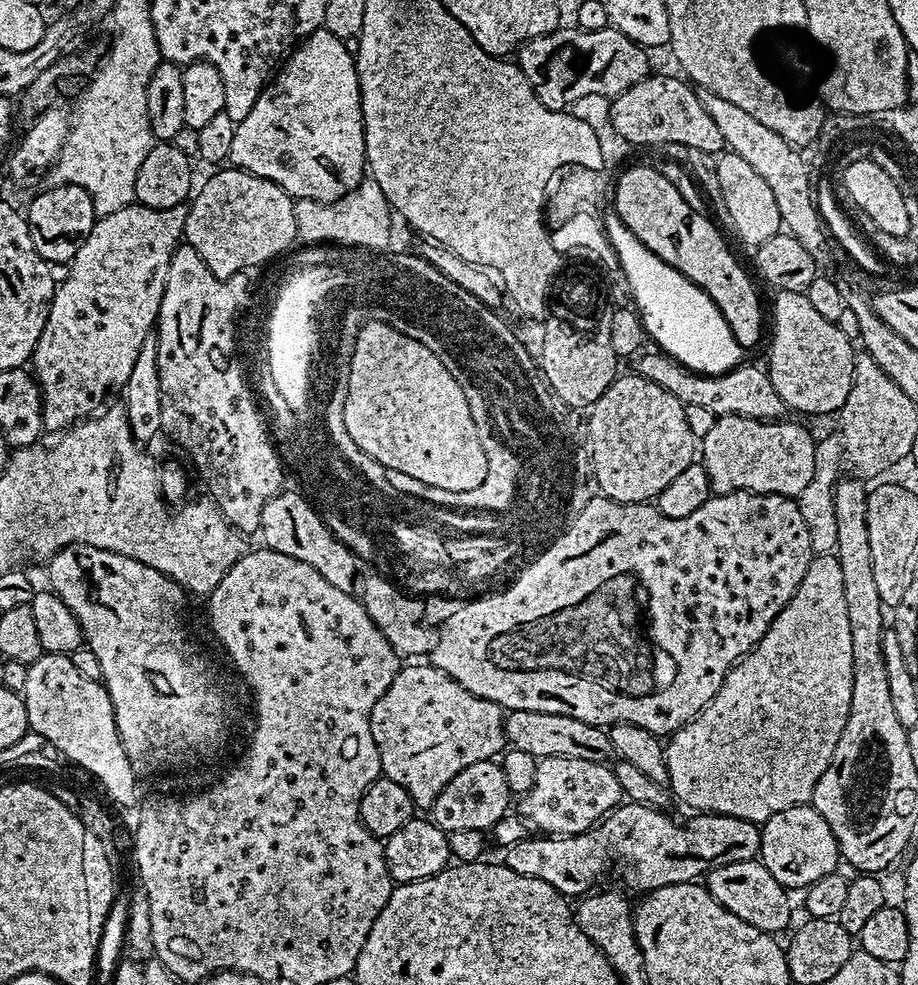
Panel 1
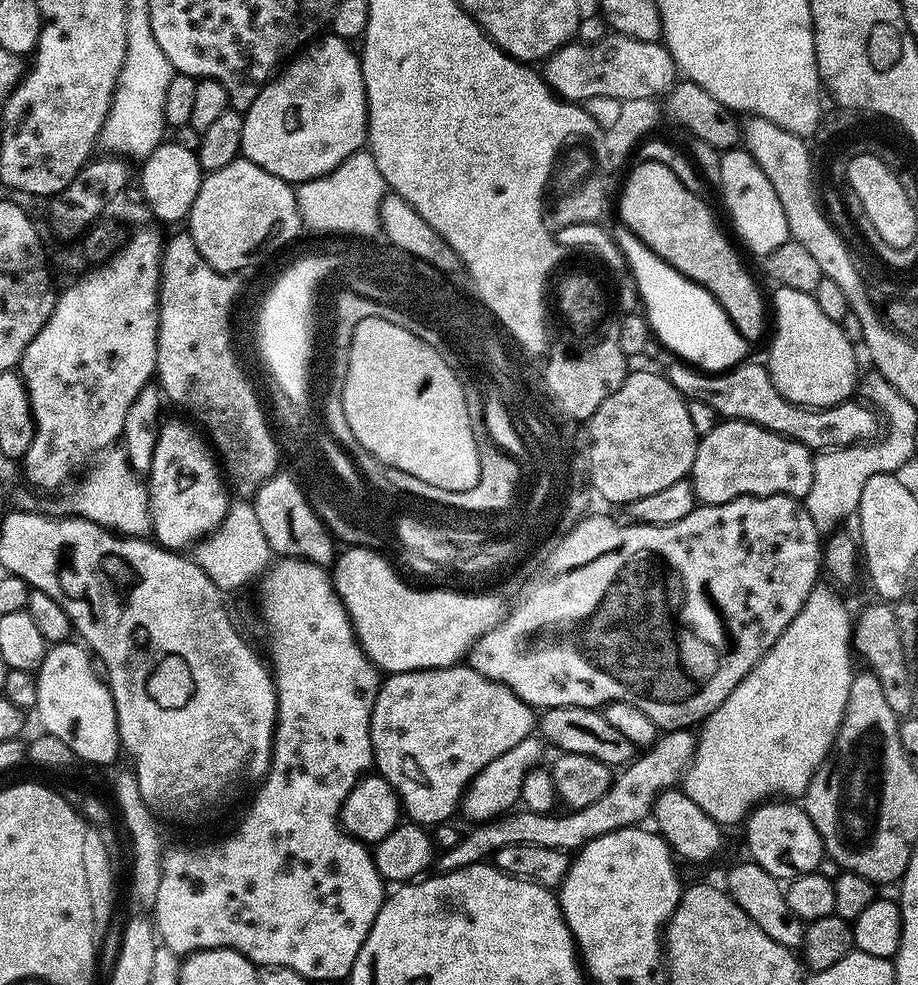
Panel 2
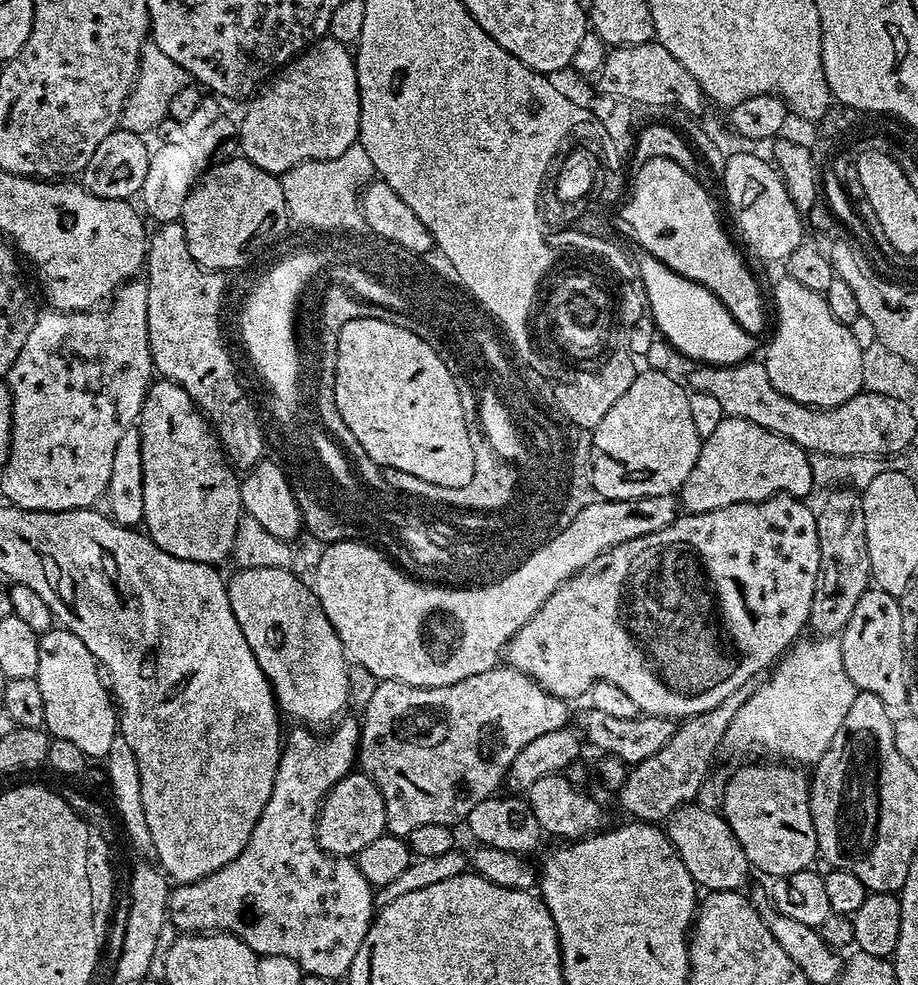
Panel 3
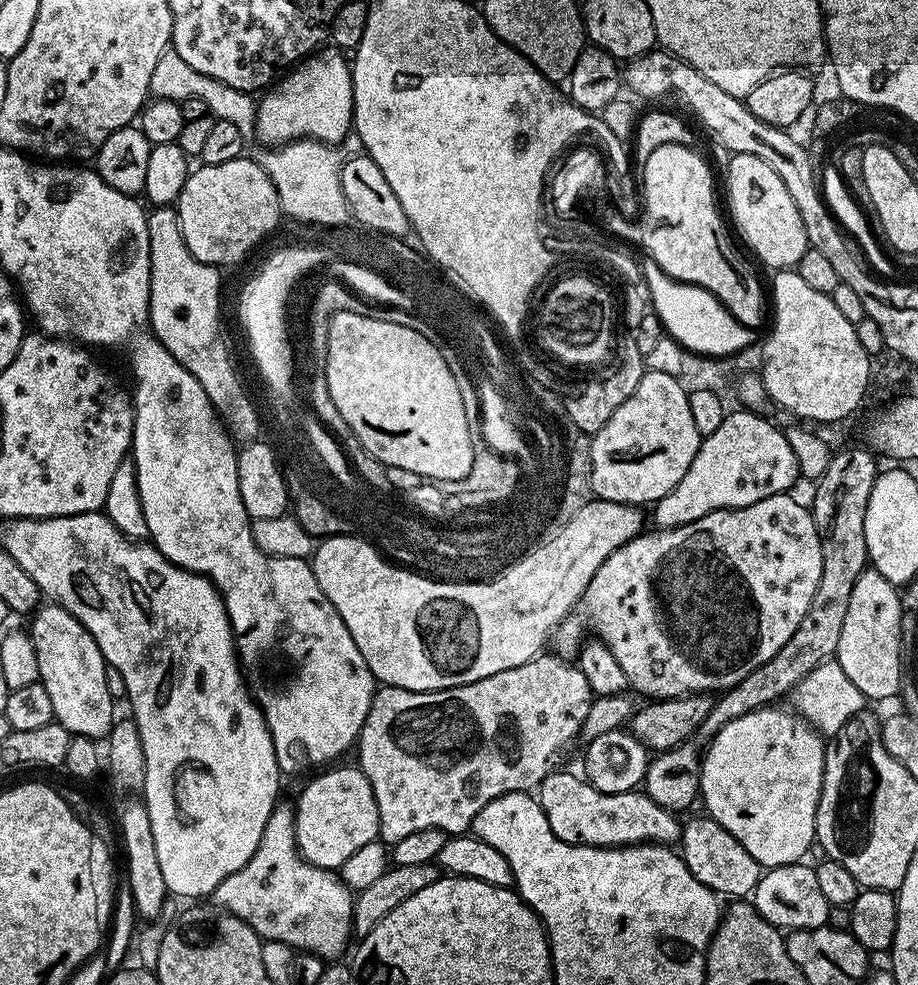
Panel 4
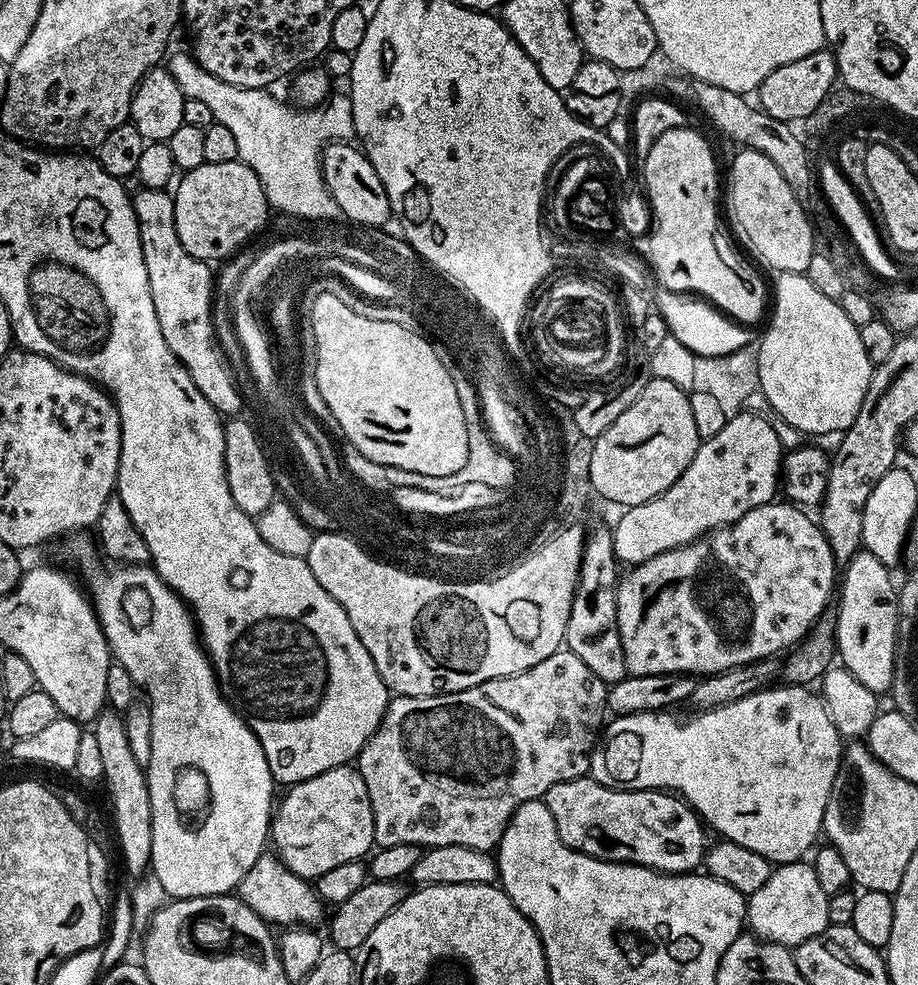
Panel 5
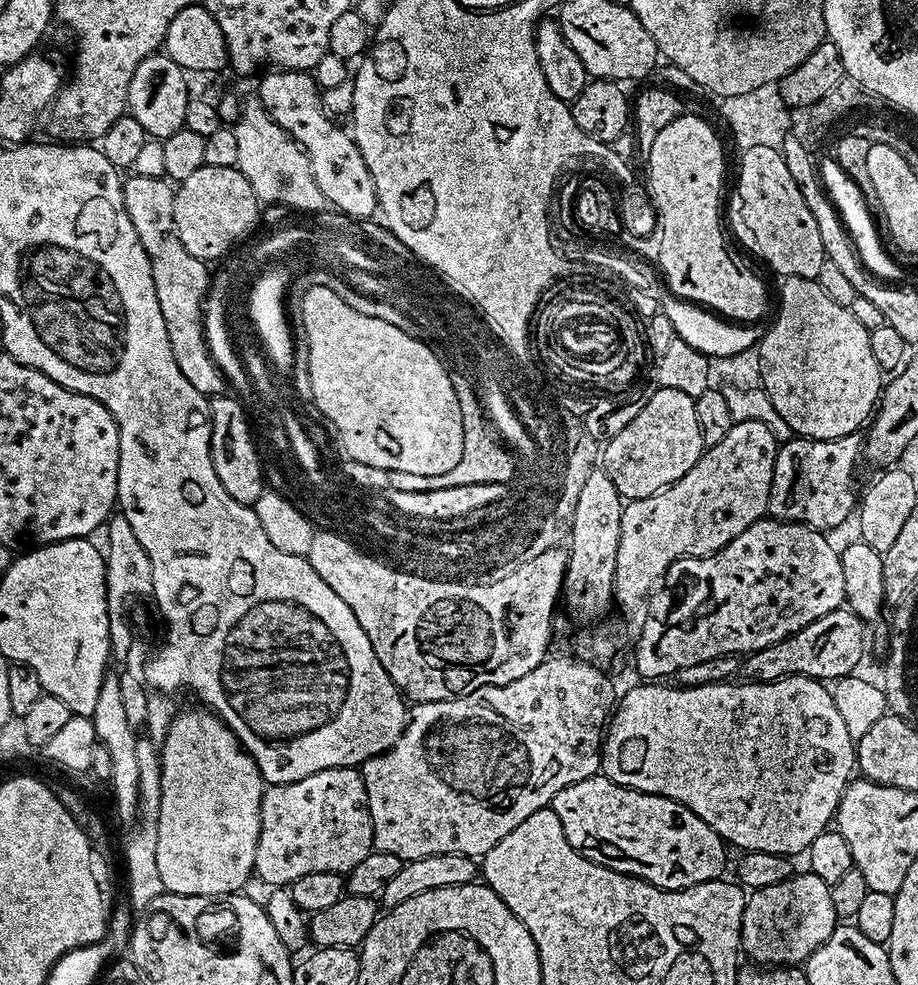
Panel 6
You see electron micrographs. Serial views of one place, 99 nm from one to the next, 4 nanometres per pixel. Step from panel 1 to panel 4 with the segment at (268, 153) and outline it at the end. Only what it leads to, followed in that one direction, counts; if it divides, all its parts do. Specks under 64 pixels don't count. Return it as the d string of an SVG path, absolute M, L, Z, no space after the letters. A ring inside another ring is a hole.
M324 46L313 52L311 56L304 57L304 59L299 61L287 74L281 75L279 79L271 85L270 90L265 91L263 95L259 97L256 106L255 139L260 139L261 142L264 143L264 146L279 146L281 144L287 144L289 140L320 140L324 144L336 146L339 145L340 141L348 137L354 128L354 117L352 115L352 65L349 57L346 58L344 56L347 55L345 55L341 49L335 46Z

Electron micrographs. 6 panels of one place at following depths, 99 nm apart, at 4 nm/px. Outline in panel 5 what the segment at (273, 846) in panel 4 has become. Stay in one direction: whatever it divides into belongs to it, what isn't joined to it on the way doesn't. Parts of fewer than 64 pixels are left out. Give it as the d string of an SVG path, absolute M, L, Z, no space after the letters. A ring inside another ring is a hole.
M265 854L250 866L248 873L242 878L238 889L240 899L254 910L270 926L316 926L319 925L320 915L326 911L325 905L319 896L316 895L316 889L309 881L303 880L298 874L294 874L281 861L280 857L275 854Z

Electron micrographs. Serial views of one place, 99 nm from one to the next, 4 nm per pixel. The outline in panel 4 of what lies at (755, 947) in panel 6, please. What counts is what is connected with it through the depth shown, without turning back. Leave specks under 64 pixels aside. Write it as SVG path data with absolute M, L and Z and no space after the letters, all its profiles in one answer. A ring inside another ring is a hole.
M808 862L767 869L761 875L750 900L755 904L758 914L766 918L766 922L781 930L804 932L808 928L823 928L828 922L830 905L818 887L815 867L811 863L808 865Z

